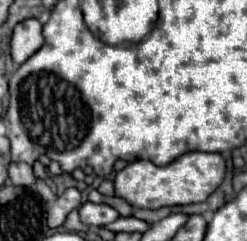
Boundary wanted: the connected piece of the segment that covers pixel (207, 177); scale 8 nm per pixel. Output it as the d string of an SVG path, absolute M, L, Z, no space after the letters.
M185 152L167 166L156 166L147 160L131 162L115 176L113 184L115 184L115 196L127 200L133 208L157 210L163 206L195 204L207 200L209 194L215 192L217 186L223 182L223 176L225 176L225 160L221 158L221 154Z

